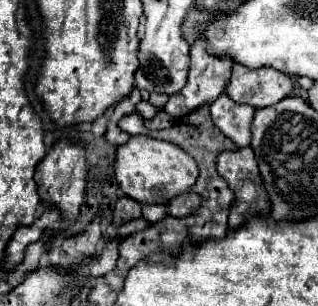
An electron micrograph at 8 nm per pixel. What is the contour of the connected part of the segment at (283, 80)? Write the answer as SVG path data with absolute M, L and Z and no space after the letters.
M239 63L233 65L233 73L227 87L227 95L233 101L251 105L255 109L275 105L291 91L293 81L289 75L271 67L251 71Z

